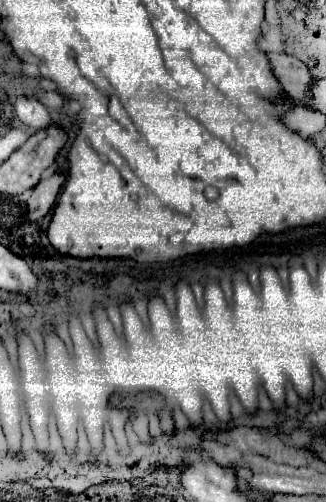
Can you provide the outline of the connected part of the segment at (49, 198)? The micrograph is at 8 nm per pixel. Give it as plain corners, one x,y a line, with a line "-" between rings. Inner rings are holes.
56,171
54,175
50,175
48,179
40,181
34,187
34,193
28,199
28,219
36,221
36,219
44,217
50,211
50,207
54,205
56,195
60,193
60,187
64,185
64,181
66,181
64,173

